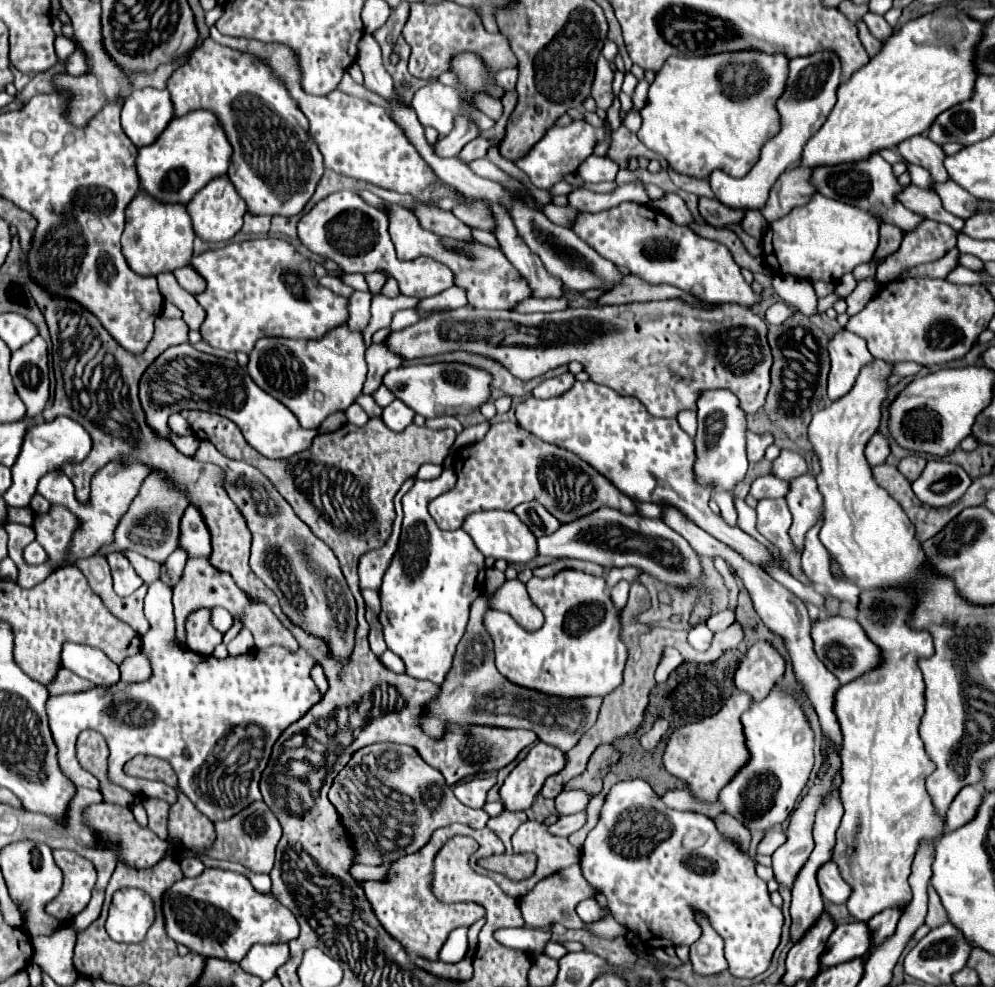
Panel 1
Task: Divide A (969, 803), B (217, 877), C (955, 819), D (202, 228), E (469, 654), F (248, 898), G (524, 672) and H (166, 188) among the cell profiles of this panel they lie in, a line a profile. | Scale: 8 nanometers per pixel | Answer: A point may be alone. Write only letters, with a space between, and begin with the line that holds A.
A C
B F
D
E
G
H

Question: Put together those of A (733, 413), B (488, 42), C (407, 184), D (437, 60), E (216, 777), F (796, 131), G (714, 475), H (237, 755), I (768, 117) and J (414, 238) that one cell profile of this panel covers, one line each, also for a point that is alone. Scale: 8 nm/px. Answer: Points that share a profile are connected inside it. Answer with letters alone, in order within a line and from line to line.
A G
B D
C
E H
F
I
J

